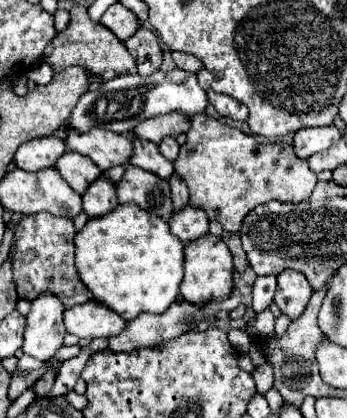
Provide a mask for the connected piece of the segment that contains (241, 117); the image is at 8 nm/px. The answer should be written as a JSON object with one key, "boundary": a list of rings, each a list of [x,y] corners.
{"boundary":[[[208,89],[208,101],[214,105],[214,109],[222,117],[228,117],[228,119],[234,119],[234,121],[246,121],[248,119],[248,109],[240,101],[232,99],[228,95],[218,95],[216,91]]]}

